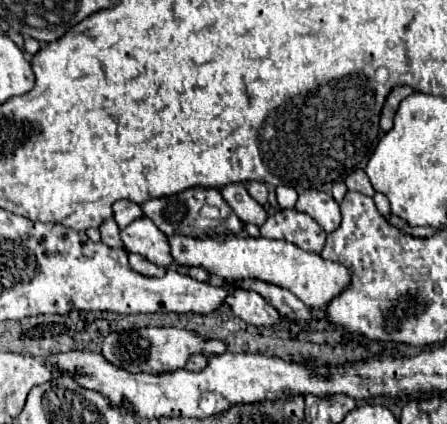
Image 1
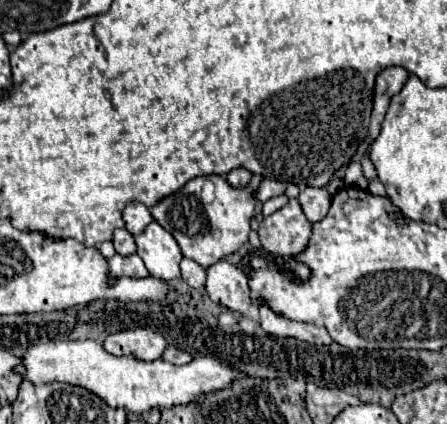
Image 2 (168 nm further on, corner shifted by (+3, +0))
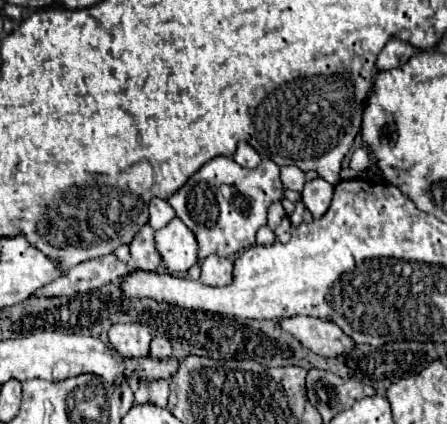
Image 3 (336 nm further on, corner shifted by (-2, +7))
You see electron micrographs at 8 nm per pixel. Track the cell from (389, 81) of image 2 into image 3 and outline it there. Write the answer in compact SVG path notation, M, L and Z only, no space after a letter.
M392 39L380 53L378 61L376 61L376 69L378 71L390 71L394 67L400 67L402 63L406 63L412 55L416 53L416 49L404 41Z

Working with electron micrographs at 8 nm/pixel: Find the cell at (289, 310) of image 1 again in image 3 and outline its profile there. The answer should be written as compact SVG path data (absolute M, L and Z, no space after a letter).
M296 315L290 319L282 319L280 327L294 335L304 347L320 353L324 357L334 357L340 353L348 353L354 341L332 321L322 321L318 317Z

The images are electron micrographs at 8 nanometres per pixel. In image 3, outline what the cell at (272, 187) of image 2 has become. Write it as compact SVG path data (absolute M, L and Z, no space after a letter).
M294 165L290 167L282 167L280 169L280 179L282 179L282 185L286 189L292 189L292 191L298 191L304 187L304 173L300 169L296 169Z

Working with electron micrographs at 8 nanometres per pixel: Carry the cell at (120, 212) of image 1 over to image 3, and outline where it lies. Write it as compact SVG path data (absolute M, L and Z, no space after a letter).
M152 197L152 199L150 199L148 211L150 211L148 225L150 225L152 229L162 229L162 227L174 217L174 209L172 209L164 199L158 199L158 197Z

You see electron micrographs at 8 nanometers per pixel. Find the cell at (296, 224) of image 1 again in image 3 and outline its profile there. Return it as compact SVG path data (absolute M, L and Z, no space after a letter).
M284 215L284 217L282 217L282 221L280 221L280 225L274 229L276 241L286 243L286 241L290 239L290 229L292 229L292 225L290 225L290 217L288 217L288 215Z

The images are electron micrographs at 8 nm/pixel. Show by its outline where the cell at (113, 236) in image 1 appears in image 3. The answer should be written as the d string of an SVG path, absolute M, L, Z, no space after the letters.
M144 225L130 243L132 261L138 269L144 271L156 271L160 267L160 255L154 247L154 229L150 225Z

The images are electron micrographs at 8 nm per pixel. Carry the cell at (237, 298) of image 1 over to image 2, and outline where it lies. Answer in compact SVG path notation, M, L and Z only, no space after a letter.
M219 260L217 264L209 266L205 290L213 302L237 310L241 314L249 314L251 298L247 278L235 264Z

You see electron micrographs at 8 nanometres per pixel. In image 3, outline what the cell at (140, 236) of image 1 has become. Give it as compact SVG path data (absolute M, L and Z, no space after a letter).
M174 217L166 227L158 229L154 241L156 251L162 257L160 265L168 273L186 273L198 261L196 239L178 217Z

